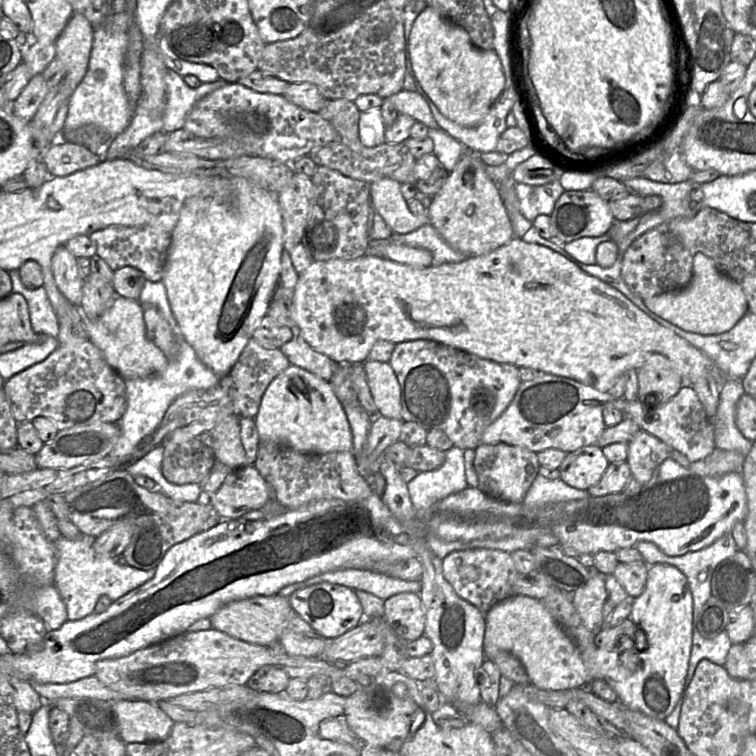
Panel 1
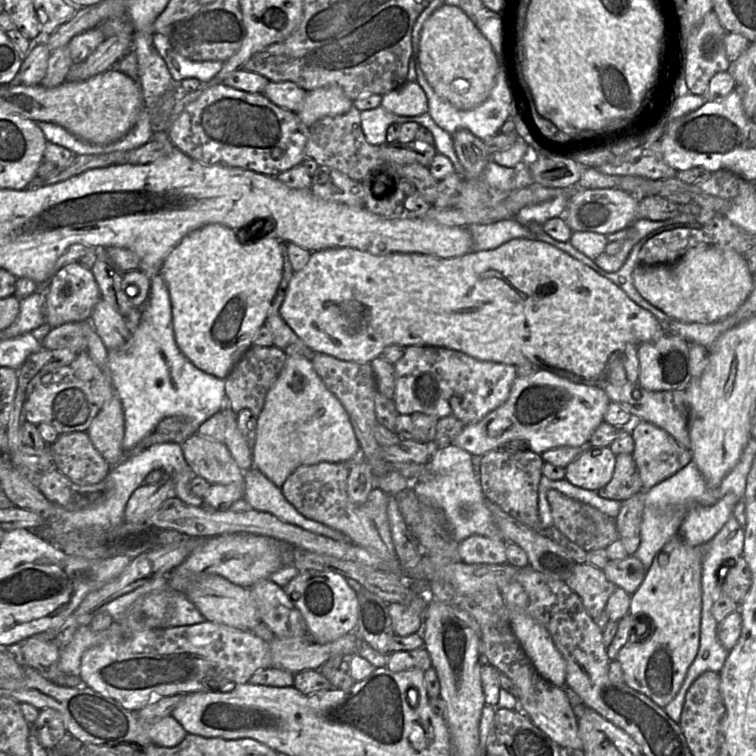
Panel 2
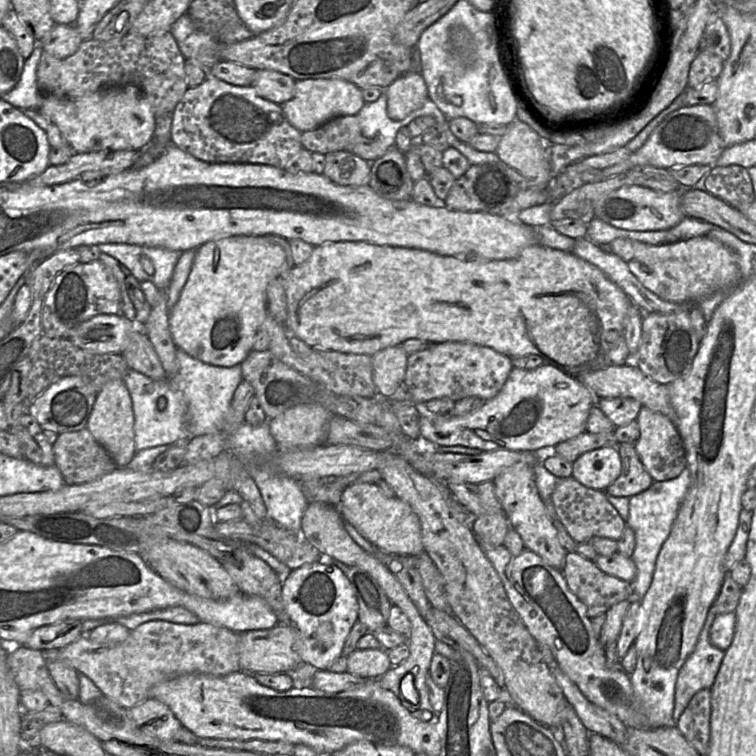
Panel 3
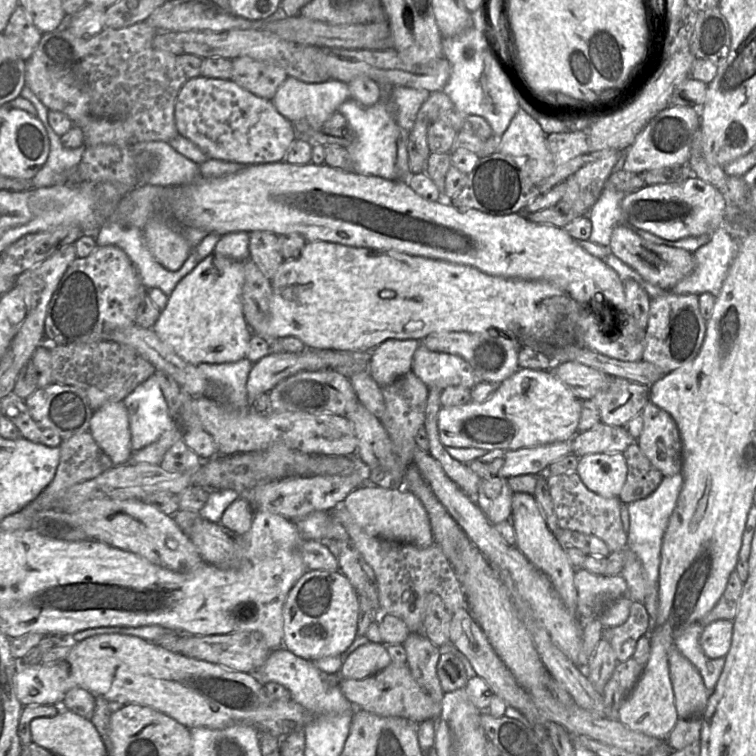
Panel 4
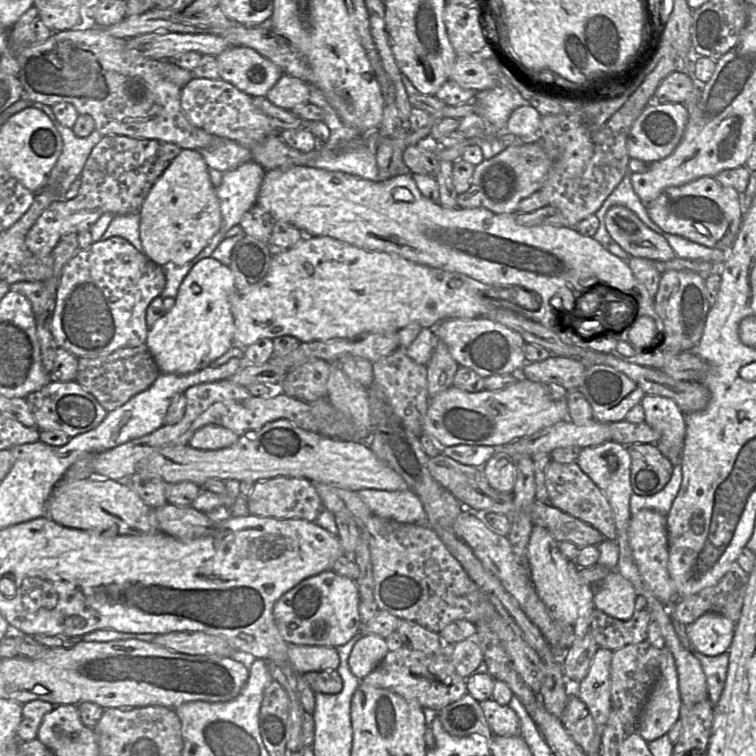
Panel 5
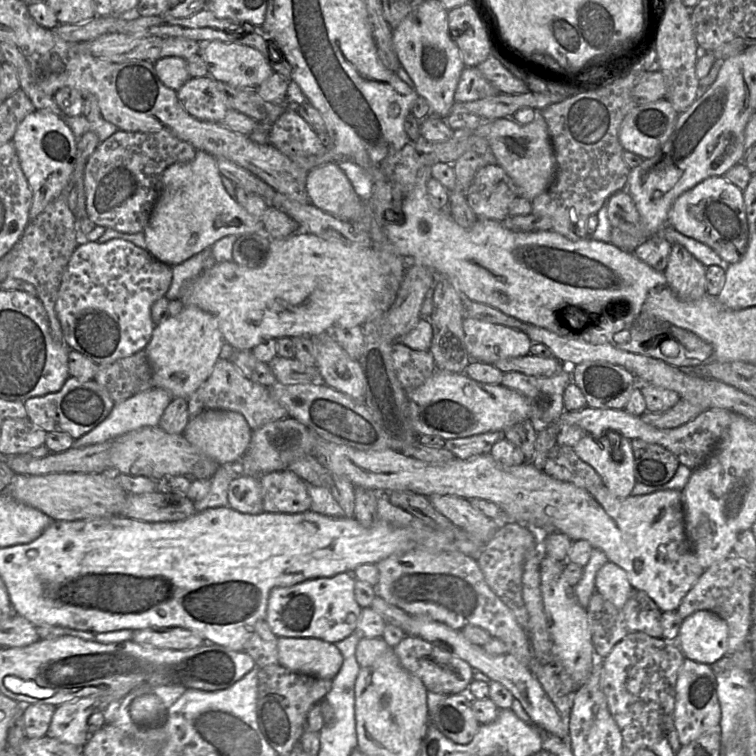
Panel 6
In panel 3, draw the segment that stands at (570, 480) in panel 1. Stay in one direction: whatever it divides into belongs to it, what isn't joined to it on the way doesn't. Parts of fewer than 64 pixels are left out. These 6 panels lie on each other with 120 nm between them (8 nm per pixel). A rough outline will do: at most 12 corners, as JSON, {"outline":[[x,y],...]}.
{"outline":[[616,446],[579,456],[572,477],[604,491],[621,473]]}

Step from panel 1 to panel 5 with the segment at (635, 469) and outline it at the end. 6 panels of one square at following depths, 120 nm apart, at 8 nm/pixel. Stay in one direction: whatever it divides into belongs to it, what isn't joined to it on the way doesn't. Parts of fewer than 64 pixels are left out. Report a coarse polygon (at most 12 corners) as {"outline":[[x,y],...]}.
{"outline":[[645,394],[645,422],[656,446],[681,464],[685,414],[668,397]]}

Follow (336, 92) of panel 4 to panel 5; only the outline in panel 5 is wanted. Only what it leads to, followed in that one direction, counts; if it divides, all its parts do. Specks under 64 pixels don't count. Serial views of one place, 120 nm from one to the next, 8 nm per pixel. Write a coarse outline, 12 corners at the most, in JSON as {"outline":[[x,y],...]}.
{"outline":[[283,74],[265,97],[290,111],[309,103],[308,83]]}

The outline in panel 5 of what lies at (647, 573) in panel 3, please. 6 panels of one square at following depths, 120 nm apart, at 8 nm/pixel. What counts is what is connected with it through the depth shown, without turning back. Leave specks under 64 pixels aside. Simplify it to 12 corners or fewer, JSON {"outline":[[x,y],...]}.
{"outline":[[682,465],[668,483],[648,496],[633,493],[631,515],[650,509],[667,516],[680,489]]}

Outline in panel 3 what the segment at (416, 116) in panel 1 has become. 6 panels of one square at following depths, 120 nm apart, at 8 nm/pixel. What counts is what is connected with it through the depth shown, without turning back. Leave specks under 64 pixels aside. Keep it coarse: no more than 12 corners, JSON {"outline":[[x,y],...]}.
{"outline":[[409,72],[385,89],[387,114],[402,120],[429,98],[423,76]]}

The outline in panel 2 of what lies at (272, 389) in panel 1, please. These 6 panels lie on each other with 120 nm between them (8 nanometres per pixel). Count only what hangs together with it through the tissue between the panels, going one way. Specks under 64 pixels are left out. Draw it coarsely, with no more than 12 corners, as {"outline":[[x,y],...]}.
{"outline":[[287,356],[257,416],[253,467],[278,488],[360,444],[314,370]]}

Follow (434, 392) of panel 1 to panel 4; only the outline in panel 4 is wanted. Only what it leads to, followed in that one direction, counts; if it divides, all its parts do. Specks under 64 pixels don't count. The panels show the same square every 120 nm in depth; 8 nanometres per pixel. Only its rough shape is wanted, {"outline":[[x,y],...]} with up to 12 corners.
{"outline":[[419,343],[412,371],[430,388],[472,389],[481,380],[454,354]]}

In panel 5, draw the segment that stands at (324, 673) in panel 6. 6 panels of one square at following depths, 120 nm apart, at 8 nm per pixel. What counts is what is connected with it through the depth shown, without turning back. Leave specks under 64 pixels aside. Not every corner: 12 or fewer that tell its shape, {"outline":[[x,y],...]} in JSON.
{"outline":[[288,644],[300,673],[337,670],[336,648]]}

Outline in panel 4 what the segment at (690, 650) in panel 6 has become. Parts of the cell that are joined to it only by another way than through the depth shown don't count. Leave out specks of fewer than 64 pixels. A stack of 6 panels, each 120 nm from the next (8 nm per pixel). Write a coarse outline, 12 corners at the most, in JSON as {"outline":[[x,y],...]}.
{"outline":[[733,621],[706,625],[700,646],[711,659],[731,647]]}

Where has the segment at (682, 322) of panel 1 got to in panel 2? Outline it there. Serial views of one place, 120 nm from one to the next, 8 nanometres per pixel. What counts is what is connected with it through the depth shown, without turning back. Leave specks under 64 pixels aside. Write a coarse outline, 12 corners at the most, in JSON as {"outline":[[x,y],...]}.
{"outline":[[700,244],[633,284],[684,323],[714,323],[749,297],[728,247]]}

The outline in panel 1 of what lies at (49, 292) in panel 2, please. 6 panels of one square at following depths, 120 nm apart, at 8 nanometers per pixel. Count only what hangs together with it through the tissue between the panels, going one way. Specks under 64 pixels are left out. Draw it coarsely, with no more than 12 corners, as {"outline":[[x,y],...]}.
{"outline":[[60,245],[51,268],[56,286],[80,307],[85,279],[76,258]]}

